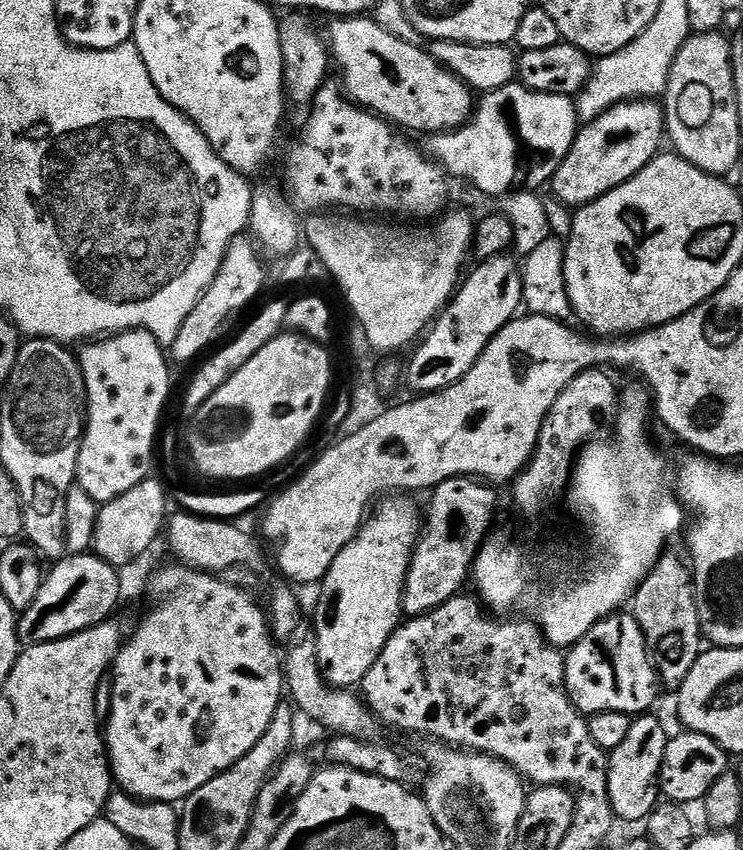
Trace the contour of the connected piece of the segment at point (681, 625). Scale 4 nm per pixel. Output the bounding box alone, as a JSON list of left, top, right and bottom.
[630,554,702,689]

